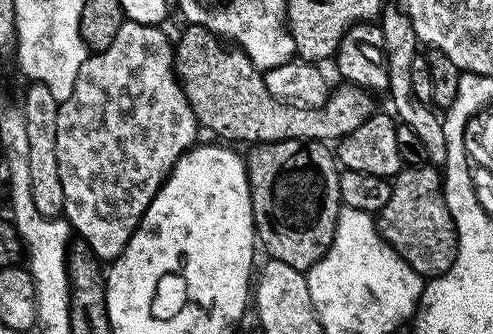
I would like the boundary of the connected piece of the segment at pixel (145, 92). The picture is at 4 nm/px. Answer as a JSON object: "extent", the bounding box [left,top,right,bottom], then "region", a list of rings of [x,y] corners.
{"extent":[57,21,201,261],"region":[[[130,21],[123,22],[121,29],[117,29],[117,37],[113,37],[113,45],[109,45],[109,49],[88,54],[84,64],[81,65],[76,85],[73,87],[69,99],[59,105],[59,112],[57,113],[57,169],[61,173],[61,189],[65,189],[63,215],[71,224],[72,232],[87,242],[89,249],[100,261],[114,261],[122,253],[129,237],[133,237],[145,209],[149,209],[153,197],[163,187],[164,181],[177,165],[177,161],[186,151],[190,151],[192,147],[196,146],[198,139],[195,138],[201,134],[200,125],[195,120],[193,109],[189,105],[183,92],[183,86],[179,84],[175,73],[175,49],[172,36],[170,39],[162,31],[163,29],[159,25],[150,27]]]}

